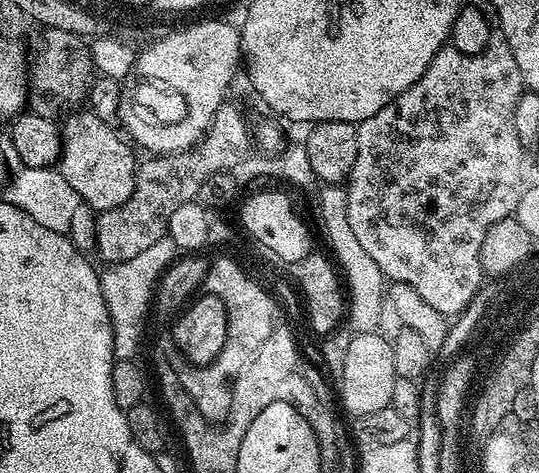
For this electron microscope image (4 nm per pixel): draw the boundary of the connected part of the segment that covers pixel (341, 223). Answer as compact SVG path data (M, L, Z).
M327 185L322 189L324 191L319 195L319 219L323 222L323 235L331 246L330 254L349 292L349 319L351 315L351 323L355 326L356 332L375 331L379 318L383 315L383 307L385 311L383 270L377 265L377 261L373 261L373 257L369 257L369 253L365 253L365 248L358 243L357 236L349 225L346 190L339 185Z

